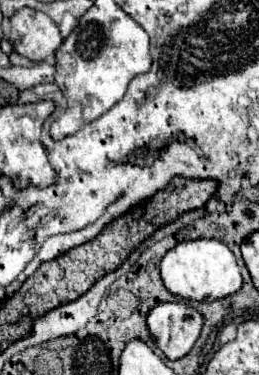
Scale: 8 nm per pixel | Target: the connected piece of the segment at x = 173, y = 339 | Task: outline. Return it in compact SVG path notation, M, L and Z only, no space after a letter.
M184 301L162 303L150 309L146 323L156 345L168 359L184 357L202 329L202 315Z

